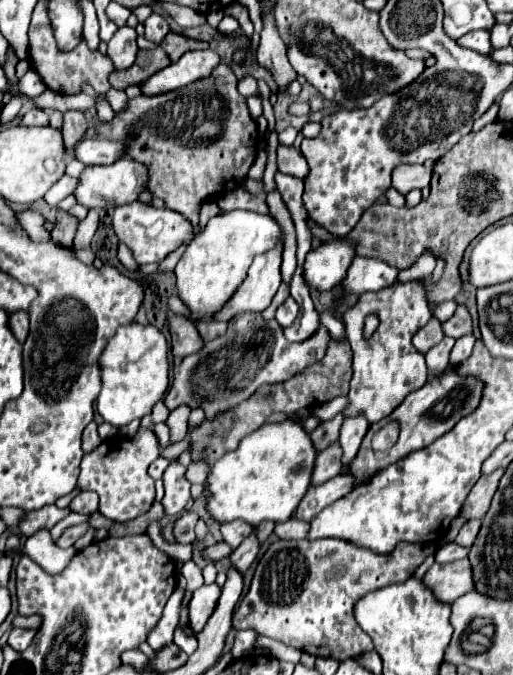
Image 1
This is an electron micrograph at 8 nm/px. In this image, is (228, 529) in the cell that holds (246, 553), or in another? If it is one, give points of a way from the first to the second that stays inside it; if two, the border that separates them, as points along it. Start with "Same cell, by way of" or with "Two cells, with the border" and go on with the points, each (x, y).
Two cells, with the border (233, 550), (237, 549), (242, 544), (242, 541), (244, 541), (244, 539), (247, 539), (254, 532)

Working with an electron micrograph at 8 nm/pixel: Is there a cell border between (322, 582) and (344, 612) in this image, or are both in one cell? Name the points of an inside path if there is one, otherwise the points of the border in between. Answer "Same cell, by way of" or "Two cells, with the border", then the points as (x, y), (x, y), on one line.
Same cell, by way of (334, 597)

